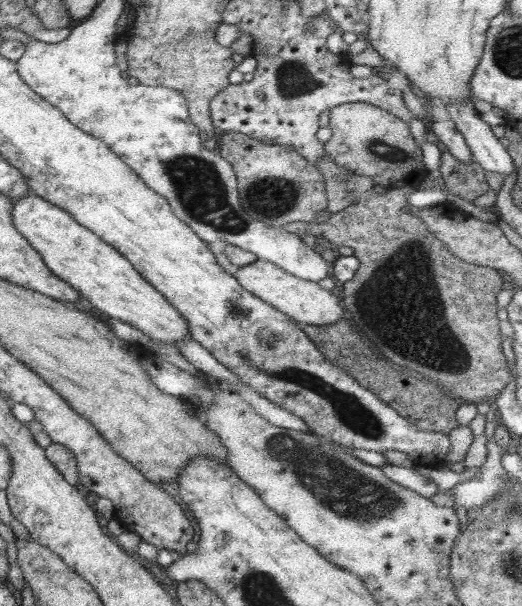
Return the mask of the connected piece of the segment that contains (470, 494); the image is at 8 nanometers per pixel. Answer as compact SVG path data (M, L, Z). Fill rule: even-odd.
M492 438L485 442L485 447L487 448L485 462L478 467L475 476L455 484L448 490L437 490L436 493L444 492L452 498L454 503L452 508L462 506L465 511L470 511L503 494L505 470L500 464L502 451Z

